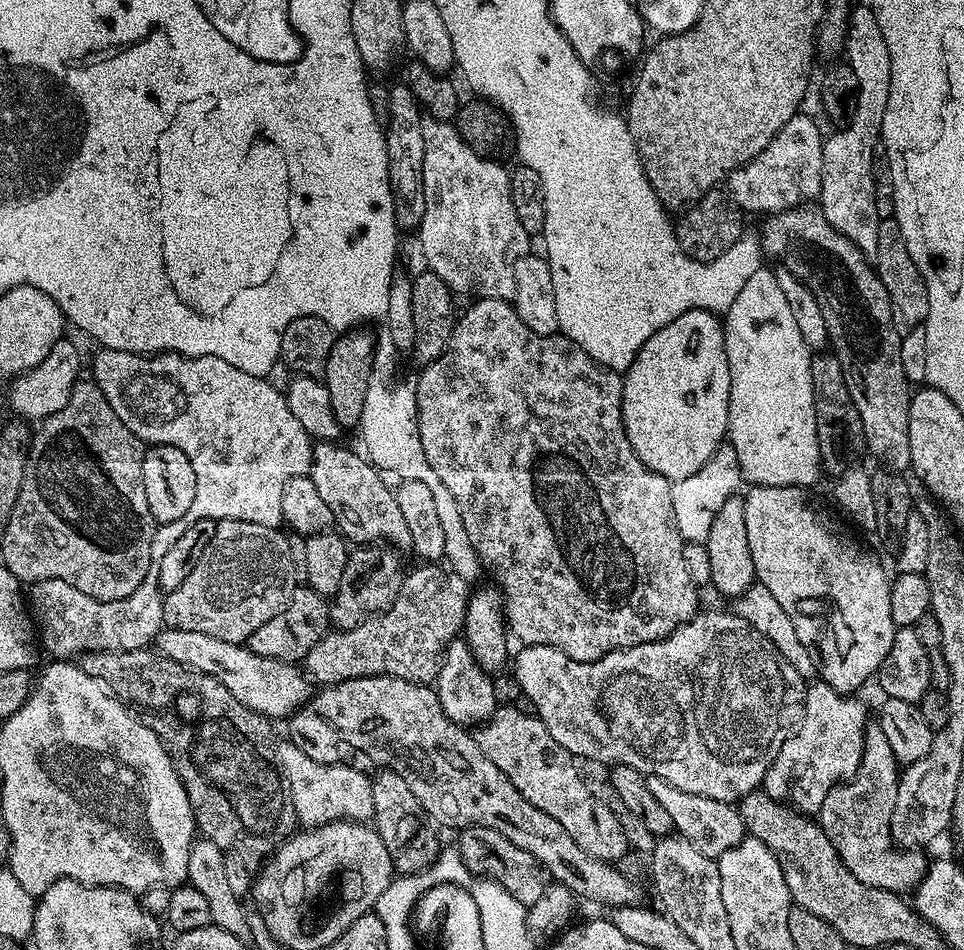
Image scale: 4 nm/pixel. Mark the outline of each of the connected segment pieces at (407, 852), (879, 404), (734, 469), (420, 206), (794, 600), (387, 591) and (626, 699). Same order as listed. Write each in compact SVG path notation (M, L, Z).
M380 770L375 775L371 777L374 794L374 814L371 823L390 854L393 869L401 876L426 870L442 851L440 840L436 837L437 829L430 823L418 798L414 798L414 790L410 790L402 774Z
M797 206L788 208L784 212L777 212L769 215L768 220L761 226L758 231L760 246L765 257L768 256L781 268L790 270L790 274L794 274L794 278L798 278L798 282L802 282L806 286L806 290L810 290L810 294L814 294L814 299L818 302L818 306L822 309L822 318L826 318L826 330L830 341L831 351L835 352L838 362L842 362L842 370L846 378L846 386L850 389L850 398L854 398L854 406L858 406L858 418L862 422L862 444L865 444L882 463L888 467L887 471L892 474L904 474L911 469L911 448L910 448L910 406L914 393L913 385L908 383L906 378L906 370L902 370L902 350L900 349L901 329L894 326L894 314L890 310L890 298L886 294L886 286L882 286L880 276L876 273L875 267L870 263L869 257L865 256L860 249L855 248L849 240L841 234L835 232L830 226L830 222L826 222L823 212L812 206Z
M727 442L721 444L702 468L690 478L675 481L671 488L671 501L680 536L687 543L703 543L709 536L711 523L714 522L718 510L722 508L722 503L739 491L737 488L742 481L738 454L735 453L732 444Z
M393 83L390 94L390 118L383 125L388 169L390 170L390 186L396 203L396 223L401 229L419 229L424 213L424 187L422 186L422 158L426 154L422 142L422 130L425 117L422 109L416 103L414 94L407 83Z
M752 486L747 489L748 493L743 493L744 514L746 516L746 542L750 546L750 558L754 558L754 570L756 571L756 580L763 588L770 590L774 594L778 606L786 610L790 617L790 623L793 624L795 632L798 634L798 642L806 646L810 658L816 667L816 676L825 680L836 692L845 694L859 693L859 688L867 682L868 679L875 677L880 671L882 662L886 654L890 654L890 646L894 646L894 634L896 633L896 623L894 618L890 618L890 590L892 585L889 577L884 577L884 568L867 552L864 548L859 548L850 537L844 532L839 532L830 521L824 520L824 516L808 501L809 493L803 488L761 488Z
M356 546L349 551L342 586L330 600L330 620L337 629L358 627L394 605L406 575L406 567L395 555L399 556L388 546Z
M697 611L695 618L675 628L666 638L655 640L649 644L623 648L590 662L571 660L566 654L562 654L562 650L558 650L554 646L529 644L521 647L519 649L521 652L517 656L515 653L514 656L514 664L516 660L514 674L518 678L518 686L521 693L530 697L534 702L536 715L544 723L546 730L550 730L554 742L558 742L558 746L562 746L566 751L572 753L573 757L585 756L588 760L601 760L602 763L608 764L607 766L625 764L634 770L643 772L645 777L662 778L666 782L670 782L670 786L678 786L678 790L686 790L686 794L698 794L706 798L721 800L727 804L739 802L763 785L766 770L772 765L774 758L785 751L787 744L784 743L788 740L788 731L791 728L793 731L797 727L804 711L806 682L800 677L798 670L794 670L794 666L790 666L790 662L786 662L786 658L782 658L780 651L762 633L754 630L754 626L750 626L750 622L737 616L735 611L704 611Z

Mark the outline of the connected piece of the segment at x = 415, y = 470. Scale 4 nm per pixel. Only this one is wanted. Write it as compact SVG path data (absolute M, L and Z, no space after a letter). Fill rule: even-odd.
M377 354L375 358L372 359L372 377L370 378L370 386L366 390L366 403L362 406L362 418L360 419L358 425L358 433L364 439L363 451L366 453L367 459L371 460L377 468L380 469L381 473L389 474L388 472L393 472L394 475L400 476L401 481L413 480L414 482L426 482L426 486L430 488L431 493L434 494L434 507L438 510L438 518L442 521L442 530L444 531L446 537L446 550L444 551L444 560L446 561L447 567L454 573L458 574L459 578L464 578L466 581L475 582L479 578L480 572L482 573L482 565L480 562L480 555L474 550L474 546L470 546L470 534L466 534L466 522L462 522L462 510L458 510L458 502L454 502L454 498L450 494L450 490L446 490L446 486L442 486L442 482L438 478L438 474L434 474L434 470L430 466L430 462L426 462L426 454L422 450L422 438L418 434L418 422L416 421L416 393L411 387L408 388L392 388L392 375L396 372L396 360L395 355L384 356L384 354Z

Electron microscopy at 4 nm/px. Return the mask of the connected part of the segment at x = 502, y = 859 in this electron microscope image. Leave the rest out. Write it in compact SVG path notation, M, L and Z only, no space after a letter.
M475 826L461 828L458 836L460 836L459 854L466 862L468 869L476 876L487 876L495 884L501 884L511 896L518 898L518 902L522 902L526 906L530 906L534 902L538 902L538 898L542 898L545 889L549 887L550 880L544 867L526 850L522 850L518 846L514 846L514 842L502 838L502 834L498 834L498 830L489 828Z

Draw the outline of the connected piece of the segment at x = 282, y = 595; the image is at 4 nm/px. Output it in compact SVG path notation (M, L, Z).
M219 521L214 538L210 538L210 546L202 550L202 558L198 558L194 570L190 570L186 582L182 582L178 590L165 595L165 625L178 630L198 630L198 634L210 634L210 638L222 638L222 642L244 644L251 641L258 626L283 613L292 592L298 587L298 560L292 557L292 544L282 533L280 528L258 526L258 522Z

